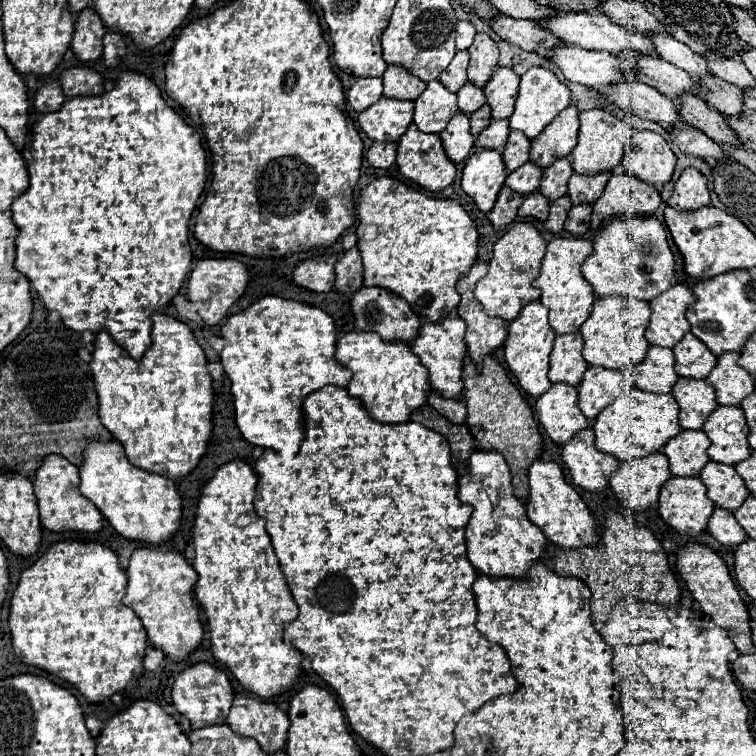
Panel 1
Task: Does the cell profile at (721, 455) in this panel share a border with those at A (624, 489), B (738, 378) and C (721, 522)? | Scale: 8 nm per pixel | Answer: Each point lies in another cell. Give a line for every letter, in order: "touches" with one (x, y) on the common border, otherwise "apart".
A: apart
B: touches (729, 405)
C: apart

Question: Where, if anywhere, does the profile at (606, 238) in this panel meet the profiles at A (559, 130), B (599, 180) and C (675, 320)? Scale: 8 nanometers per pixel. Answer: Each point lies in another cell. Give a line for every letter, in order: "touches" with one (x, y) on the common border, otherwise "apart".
A: apart
B: apart
C: touches (662, 291)

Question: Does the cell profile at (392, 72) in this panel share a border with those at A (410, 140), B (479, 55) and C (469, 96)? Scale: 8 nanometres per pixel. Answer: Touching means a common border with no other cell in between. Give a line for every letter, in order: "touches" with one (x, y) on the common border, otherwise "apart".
A: apart
B: apart
C: apart

